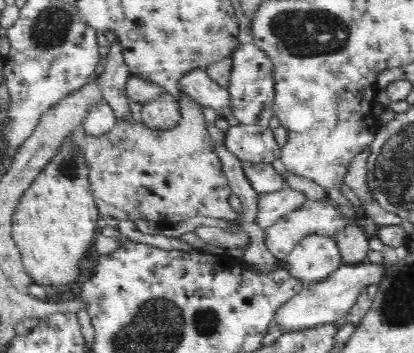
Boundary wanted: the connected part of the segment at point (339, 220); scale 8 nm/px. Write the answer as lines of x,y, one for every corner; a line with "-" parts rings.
330,197
324,198
324,200
310,200
306,198
304,204
300,204
300,209
295,212
289,213
282,220
276,222
274,226
266,229
265,232
265,244
268,250
278,258
278,261
286,260
291,250
296,247
306,236
311,234
319,234
320,236
326,236
333,238
336,233
342,232
346,226
356,224
356,221
364,216
363,208
356,210
356,215
353,220
348,220
340,214
340,210
336,208
336,205
332,203

